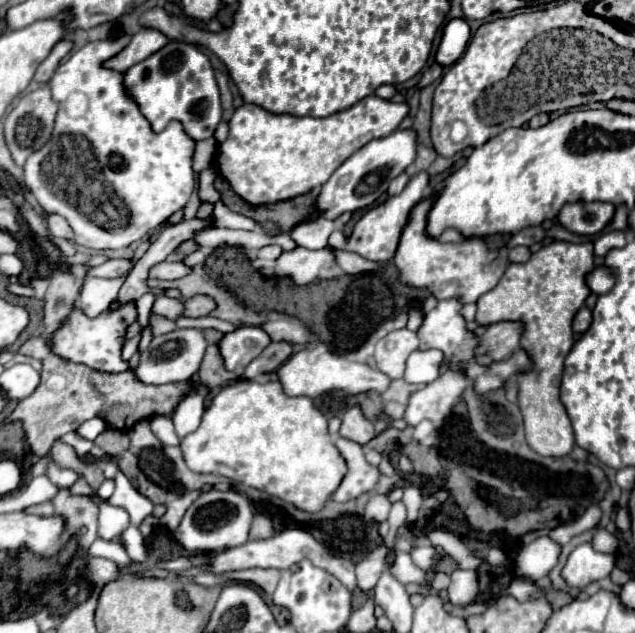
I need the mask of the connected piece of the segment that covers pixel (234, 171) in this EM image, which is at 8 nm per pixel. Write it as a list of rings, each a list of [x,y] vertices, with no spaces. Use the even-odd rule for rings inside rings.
[[[369,95],[363,101],[355,103],[351,109],[345,109],[341,113],[335,113],[323,119],[273,115],[261,109],[259,105],[243,103],[241,107],[235,109],[229,121],[227,139],[217,145],[213,165],[217,167],[219,175],[229,181],[231,189],[251,205],[271,205],[277,201],[287,201],[287,199],[305,195],[315,187],[325,185],[329,177],[335,173],[335,169],[343,161],[347,161],[347,157],[351,157],[351,153],[359,151],[371,139],[379,139],[379,137],[385,137],[387,133],[393,133],[401,125],[401,121],[407,117],[407,113],[409,113],[407,103],[387,101],[377,95]]]

